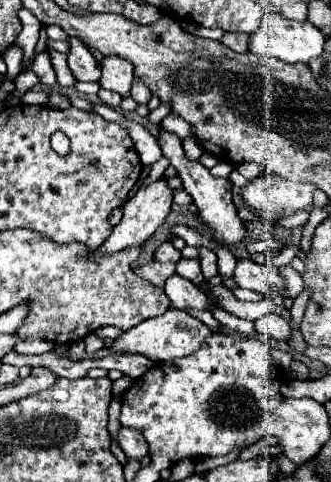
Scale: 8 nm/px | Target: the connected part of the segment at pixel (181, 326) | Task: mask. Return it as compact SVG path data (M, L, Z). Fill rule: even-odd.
M171 307L169 311L165 311L165 315L147 319L147 321L139 323L137 327L121 333L113 341L111 347L103 347L103 351L97 351L95 357L91 357L91 355L85 355L85 357L89 357L89 359L103 359L103 357L113 355L113 353L127 353L127 355L145 355L153 363L157 363L157 361L171 361L171 359L185 357L185 355L191 355L193 351L197 351L209 333L211 333L211 329L205 327L199 319L191 317L189 313L185 313L181 309Z

